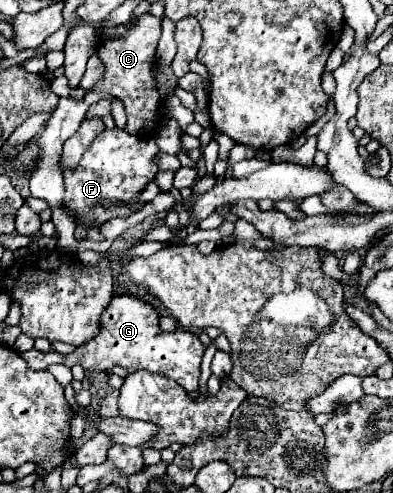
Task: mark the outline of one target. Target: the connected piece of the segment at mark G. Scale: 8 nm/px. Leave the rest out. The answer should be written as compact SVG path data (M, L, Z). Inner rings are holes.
M114 293L110 305L102 313L100 333L94 339L90 339L86 345L76 347L68 355L54 353L54 351L42 353L42 351L30 349L22 353L22 357L30 369L48 369L54 363L62 363L66 367L82 365L86 371L94 371L94 373L110 373L114 365L124 367L128 373L146 369L150 373L160 373L164 377L174 379L180 387L184 387L184 391L190 393L198 389L200 359L204 355L204 349L206 347L200 343L200 339L190 331L178 331L178 329L172 333L162 331L160 315L150 303L130 293Z

